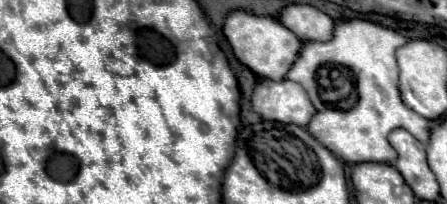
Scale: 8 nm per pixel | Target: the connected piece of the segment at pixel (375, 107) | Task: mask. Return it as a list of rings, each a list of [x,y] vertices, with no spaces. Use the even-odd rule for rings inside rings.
[[[353,18],[343,20],[335,24],[333,38],[327,42],[305,42],[299,58],[295,60],[293,68],[287,72],[287,78],[301,84],[305,92],[309,94],[311,104],[315,106],[315,116],[311,118],[307,132],[325,144],[337,158],[343,158],[345,162],[385,162],[395,164],[395,150],[387,142],[387,136],[395,128],[403,128],[411,132],[417,140],[423,144],[429,142],[429,120],[423,116],[417,116],[417,112],[409,110],[397,90],[397,62],[395,62],[395,50],[405,44],[407,38],[397,34],[391,28],[385,28],[381,24]],[[323,64],[345,64],[347,68],[365,68],[365,80],[357,80],[357,92],[359,100],[351,110],[335,110],[329,108],[319,98],[319,84],[315,80],[315,68]]]

